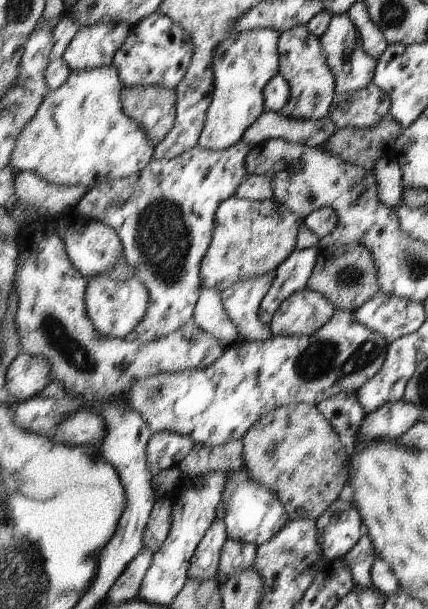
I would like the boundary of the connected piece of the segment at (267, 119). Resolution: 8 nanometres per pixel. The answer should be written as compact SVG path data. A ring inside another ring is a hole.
M264 111L261 116L245 130L243 140L256 146L267 140L283 138L303 146L323 147L335 134L336 124L329 116L323 120L297 120L281 116L279 112Z

